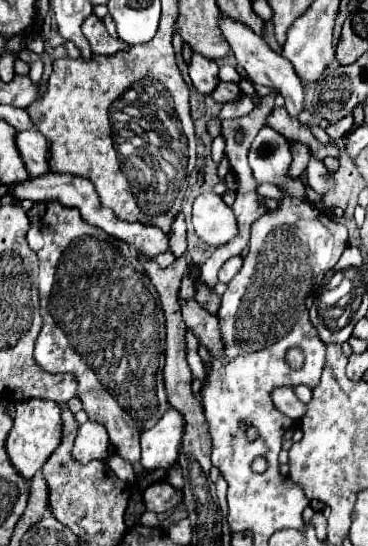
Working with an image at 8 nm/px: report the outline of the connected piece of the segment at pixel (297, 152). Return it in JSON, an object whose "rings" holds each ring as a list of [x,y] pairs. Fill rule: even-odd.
{"rings":[[[290,141],[290,151],[292,151],[292,165],[288,169],[288,177],[290,179],[300,179],[300,175],[304,173],[304,167],[308,165],[308,147],[306,145],[298,145],[296,141]]]}

